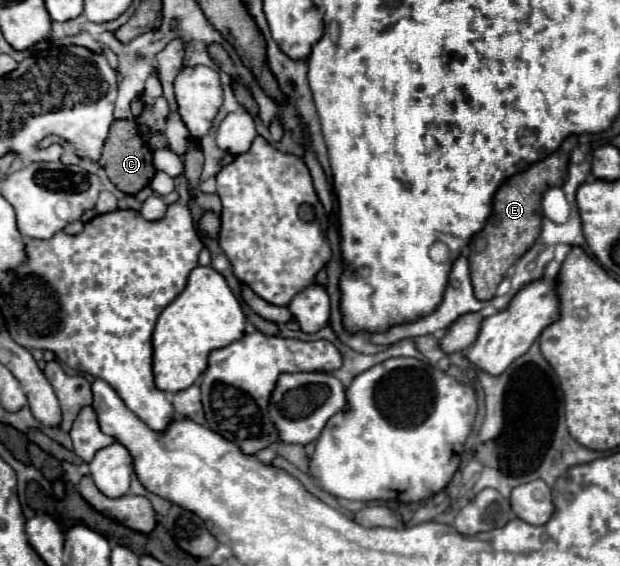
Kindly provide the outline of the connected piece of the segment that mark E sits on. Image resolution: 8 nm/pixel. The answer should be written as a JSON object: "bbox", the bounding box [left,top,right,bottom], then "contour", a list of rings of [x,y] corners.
{"bbox":[470,142,574,300],"contour":[[[564,142],[558,152],[546,156],[544,160],[532,164],[526,172],[514,174],[510,180],[506,180],[500,190],[494,196],[494,214],[480,232],[480,236],[486,240],[486,248],[474,256],[470,256],[470,276],[474,286],[474,296],[478,300],[490,300],[496,294],[498,284],[506,278],[514,262],[534,244],[534,240],[540,234],[542,224],[542,208],[540,200],[542,194],[552,186],[562,186],[568,172],[568,160],[570,150],[574,144]]]}

